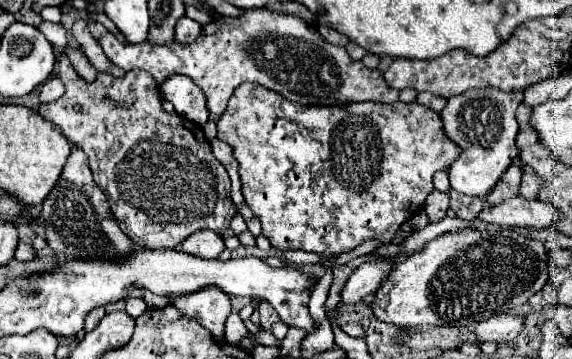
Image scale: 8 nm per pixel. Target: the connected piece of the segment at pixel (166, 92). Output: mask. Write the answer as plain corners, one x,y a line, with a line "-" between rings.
172,75
170,79
162,81
160,91
174,105
178,115
198,125
204,125
208,121
210,113
206,109
206,99
200,87
188,75

